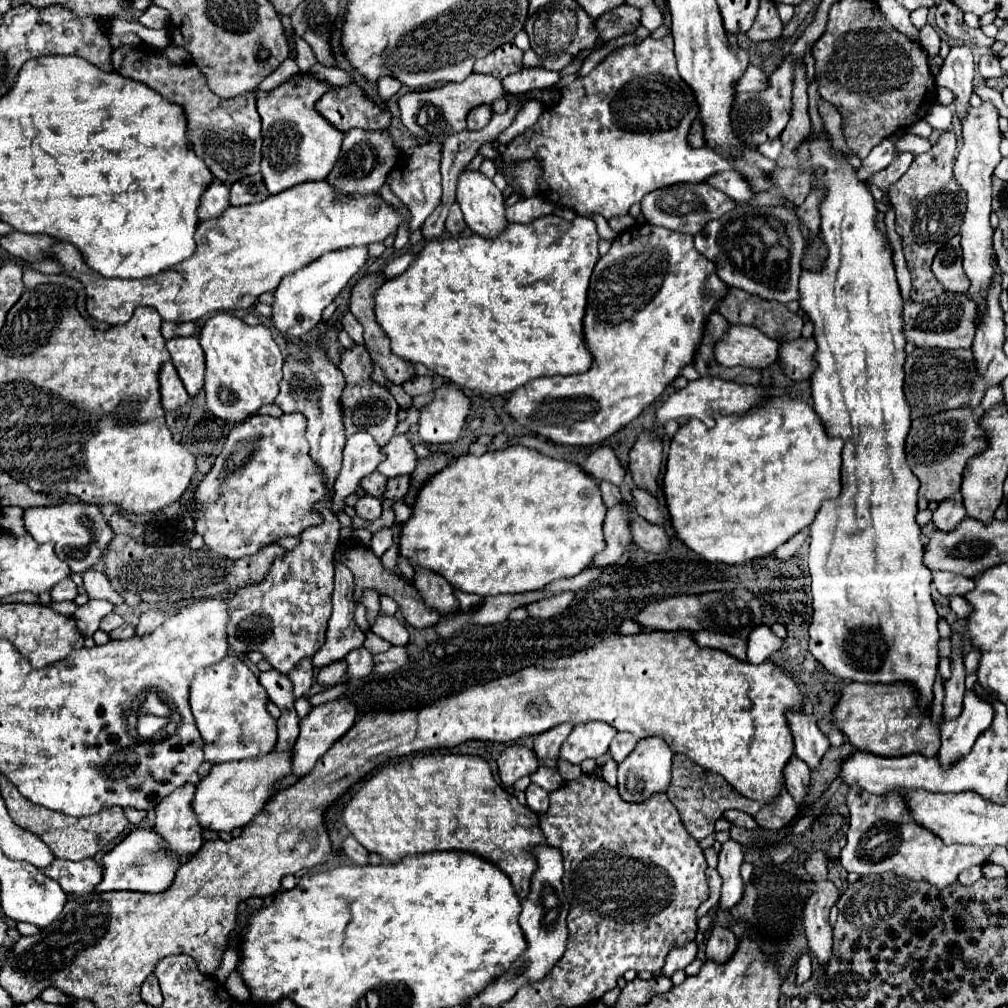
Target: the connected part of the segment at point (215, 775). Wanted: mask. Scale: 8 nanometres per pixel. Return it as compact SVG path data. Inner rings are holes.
M270 752L266 756L224 762L212 766L210 774L200 780L194 796L194 812L200 824L214 832L232 832L234 828L244 828L268 800L276 794L276 784L292 774L292 752Z

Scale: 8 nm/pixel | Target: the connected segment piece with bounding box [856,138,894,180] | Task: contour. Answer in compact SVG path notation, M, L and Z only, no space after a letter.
M882 140L864 160L862 166L856 170L860 180L868 180L872 174L884 170L894 160L894 140Z

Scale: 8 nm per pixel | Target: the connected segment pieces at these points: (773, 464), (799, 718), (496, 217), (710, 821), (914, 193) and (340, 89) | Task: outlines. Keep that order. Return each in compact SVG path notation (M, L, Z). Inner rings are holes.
M792 396L770 398L762 406L754 408L752 412L748 412L744 416L716 414L714 422L716 422L714 428L706 428L706 424L702 420L690 418L686 424L682 424L678 428L678 432L674 434L674 438L670 442L662 490L664 490L664 496L666 496L666 508L668 508L668 514L670 514L674 534L686 548L690 548L692 552L696 552L698 556L702 556L708 562L742 564L742 562L752 560L752 558L770 556L780 544L784 544L794 534L798 534L802 528L812 524L812 520L814 520L814 516L816 516L816 512L818 512L818 508L824 500L836 498L840 494L840 448L842 448L842 444L840 444L840 440L828 440L824 436L824 424L820 424L820 418L816 416L816 412L806 402L792 398Z
M790 710L786 716L794 738L794 754L800 760L804 760L810 768L818 766L822 756L830 748L830 742L818 730L814 716L806 712L794 712L794 710Z
M464 170L456 188L456 202L462 208L466 226L484 238L494 238L506 230L504 196L484 174Z
M674 754L674 760L672 760L672 784L670 784L666 794L668 794L670 802L676 806L684 828L688 830L688 834L694 840L702 840L702 838L710 836L714 832L716 820L728 808L744 810L750 816L754 816L762 808L756 800L744 798L740 792L736 792L720 774L712 774L712 772L700 768L698 764L688 760L684 754Z
M946 130L938 136L936 144L924 152L918 154L912 162L912 166L906 170L906 174L888 188L888 196L896 208L896 232L902 238L902 248L904 248L904 256L908 262L908 270L912 276L912 292L910 298L914 302L928 302L936 296L940 296L944 292L942 284L932 276L930 264L934 260L934 254L938 252L940 246L944 246L952 236L956 236L960 232L960 220L964 216L964 192L960 192L960 186L956 184L956 180L952 178L952 166L956 160L956 134L952 130Z
M356 84L332 86L316 102L316 112L340 132L348 132L352 128L386 130L390 126L390 112L366 98L362 88Z

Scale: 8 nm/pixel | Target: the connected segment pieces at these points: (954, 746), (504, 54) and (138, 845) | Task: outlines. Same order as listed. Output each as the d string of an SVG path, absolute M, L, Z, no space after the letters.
M966 692L962 716L940 726L942 746L936 756L938 762L944 768L948 768L960 758L968 756L980 732L984 732L992 724L992 718L994 718L992 706L986 700L978 698L974 692Z
M504 44L500 48L496 48L494 52L490 52L486 58L476 60L474 64L474 72L476 74L490 74L494 78L504 78L508 74L520 72L520 56L522 50L516 48L516 44Z
M136 828L132 830L120 844L116 844L102 858L102 882L96 886L98 892L110 890L130 890L130 892L146 892L160 894L170 888L176 876L176 860L162 852L164 842L156 834L154 828Z

